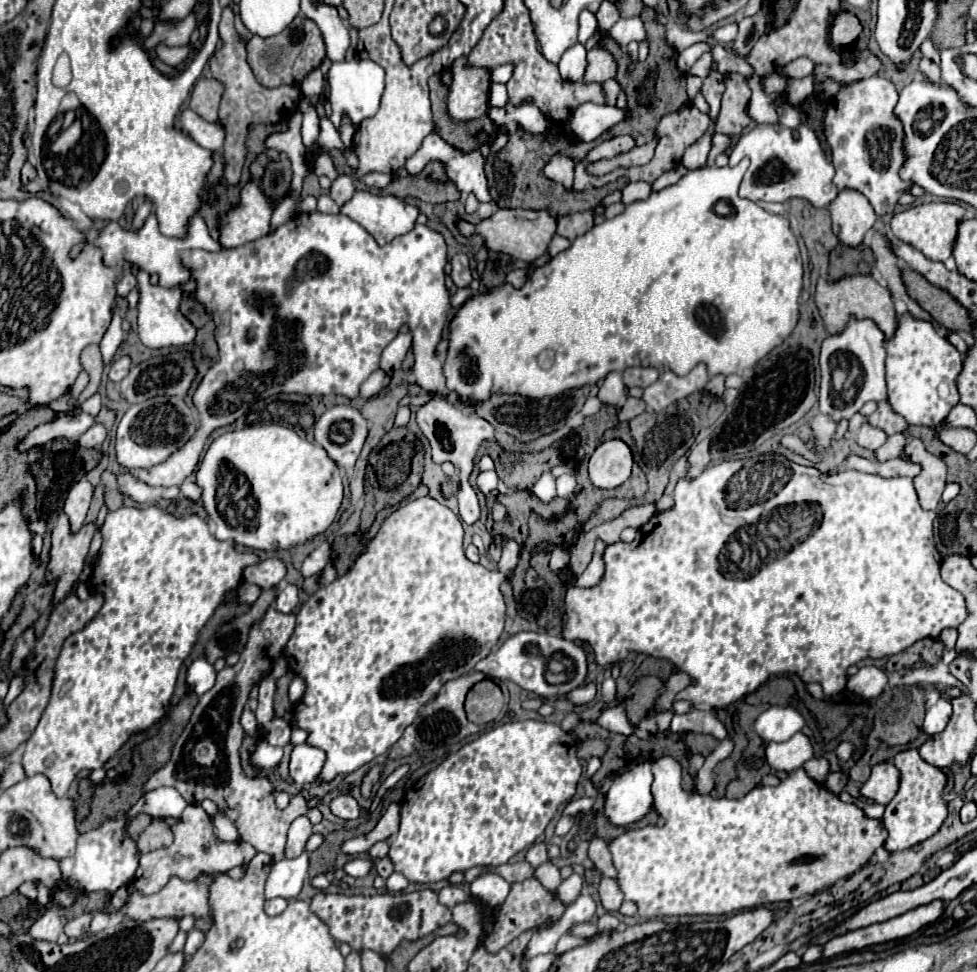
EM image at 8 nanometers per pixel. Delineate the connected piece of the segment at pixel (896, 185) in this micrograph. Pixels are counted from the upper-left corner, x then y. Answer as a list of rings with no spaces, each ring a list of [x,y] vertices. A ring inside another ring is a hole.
[[[873,75],[841,87],[841,91],[827,103],[823,123],[825,139],[833,151],[831,161],[835,167],[835,185],[839,189],[851,187],[861,191],[879,217],[893,213],[899,195],[903,195],[911,185],[899,177],[899,167],[903,163],[903,129],[893,115],[895,103],[895,85],[879,75]]]

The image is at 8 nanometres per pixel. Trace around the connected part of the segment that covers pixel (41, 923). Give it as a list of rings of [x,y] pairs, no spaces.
[[[49,909],[45,911],[43,917],[39,917],[33,927],[29,929],[29,933],[35,937],[35,939],[43,939],[43,941],[57,941],[59,933],[61,933],[63,925],[61,925],[61,917],[57,911]]]

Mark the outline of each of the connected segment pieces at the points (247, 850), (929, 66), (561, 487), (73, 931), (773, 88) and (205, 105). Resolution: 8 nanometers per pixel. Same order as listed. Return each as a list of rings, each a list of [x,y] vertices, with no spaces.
[[[187,805],[181,819],[177,821],[177,825],[173,827],[173,843],[165,849],[157,849],[151,853],[141,855],[139,859],[139,867],[135,873],[135,881],[129,881],[129,885],[123,885],[121,889],[117,889],[115,893],[111,893],[111,899],[101,907],[101,911],[105,913],[119,913],[125,905],[125,901],[137,891],[141,895],[153,895],[157,891],[161,891],[171,877],[181,877],[185,881],[193,881],[199,873],[225,873],[237,865],[245,867],[253,855],[255,849],[247,843],[247,841],[219,841],[219,837],[215,835],[213,829],[213,821],[211,817],[203,811],[201,805]]]
[[[921,57],[921,67],[923,67],[923,73],[933,81],[933,83],[939,83],[941,77],[939,77],[939,65],[933,63],[931,59],[927,57]]]
[[[561,475],[557,477],[557,495],[559,497],[569,497],[575,489],[575,477],[573,475]]]
[[[83,913],[83,915],[71,919],[71,921],[65,925],[65,933],[67,933],[67,937],[71,937],[71,939],[81,939],[81,937],[89,931],[89,925],[91,925],[91,913]]]
[[[773,73],[769,77],[761,77],[761,85],[763,85],[767,95],[771,95],[771,93],[783,93],[785,87],[787,87],[787,79],[783,75],[779,75],[779,73]]]
[[[199,79],[191,91],[191,103],[189,107],[201,115],[205,121],[215,123],[217,121],[217,109],[219,109],[219,99],[223,93],[223,85],[219,81],[207,81]]]

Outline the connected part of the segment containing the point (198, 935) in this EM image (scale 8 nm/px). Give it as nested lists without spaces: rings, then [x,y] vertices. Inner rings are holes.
[[[193,928],[187,934],[186,943],[183,950],[184,955],[193,955],[195,951],[197,951],[197,949],[199,949],[199,947],[202,945],[204,939],[205,934],[202,931]]]

